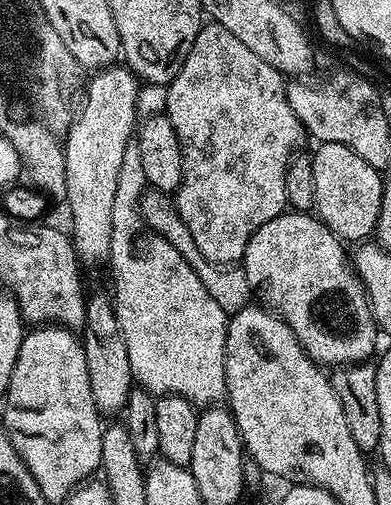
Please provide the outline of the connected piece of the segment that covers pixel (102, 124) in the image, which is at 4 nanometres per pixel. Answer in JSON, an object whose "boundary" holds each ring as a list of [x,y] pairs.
{"boundary":[[[112,65],[96,71],[86,84],[83,106],[65,136],[65,206],[71,210],[69,234],[80,264],[103,263],[111,258],[113,196],[117,194],[117,173],[121,157],[137,131],[135,106],[139,103],[140,80],[126,65]]]}

